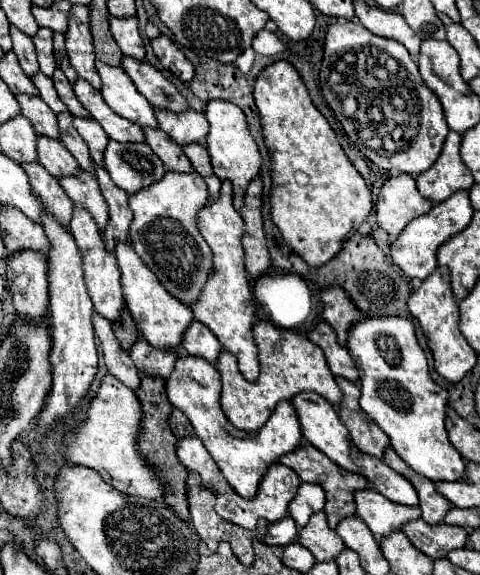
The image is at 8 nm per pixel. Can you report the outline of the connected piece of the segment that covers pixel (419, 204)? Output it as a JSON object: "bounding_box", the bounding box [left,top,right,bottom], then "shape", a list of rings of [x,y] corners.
{"bounding_box":[376,173,432,237],"shape":[[[404,173],[382,185],[376,203],[376,219],[388,235],[398,237],[412,219],[428,213],[430,209],[432,203],[418,193],[414,177]]]}

